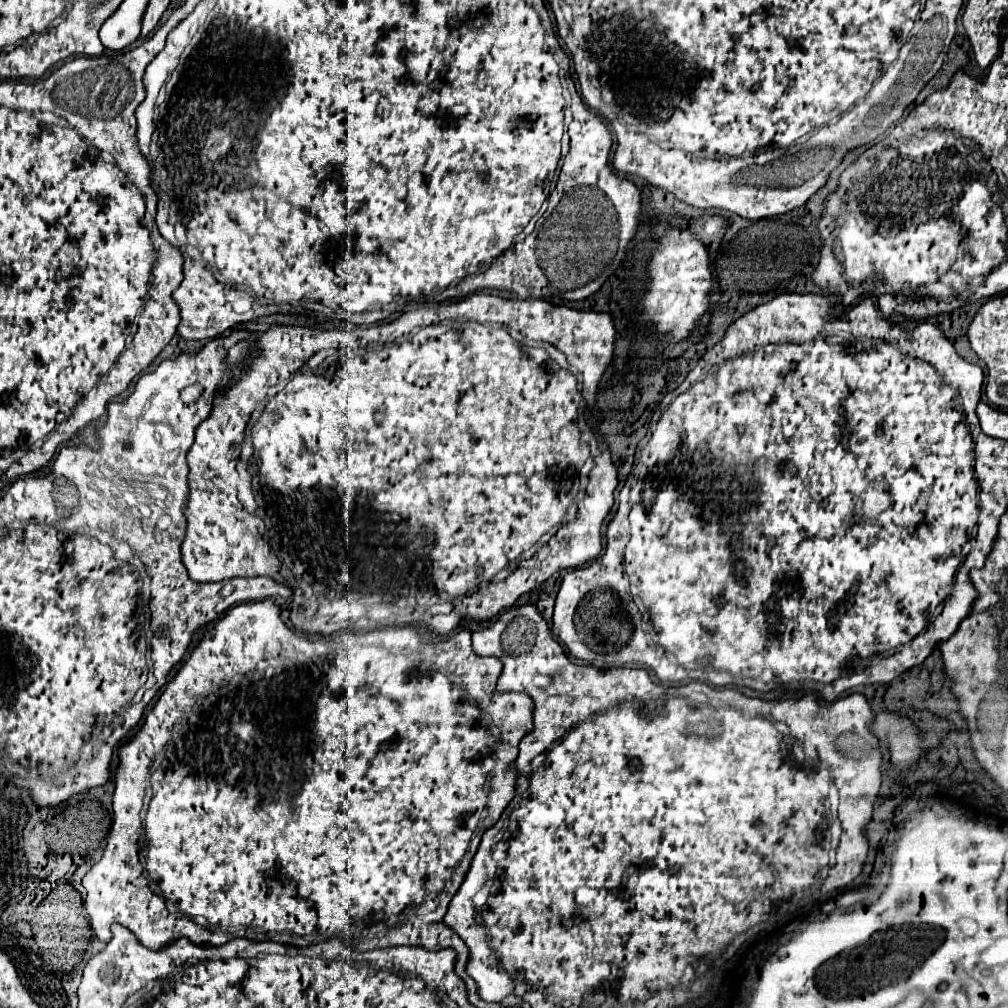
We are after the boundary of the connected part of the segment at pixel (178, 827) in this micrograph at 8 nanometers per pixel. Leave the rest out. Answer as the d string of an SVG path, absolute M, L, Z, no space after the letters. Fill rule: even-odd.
M266 599L266 601L256 601L256 603L244 603L244 605L240 605L240 607L234 607L234 609L230 609L230 611L228 611L228 613L226 613L226 615L224 615L224 617L220 617L220 619L218 619L218 621L216 621L216 623L214 623L214 627L212 627L212 629L208 629L208 631L206 631L206 633L204 633L204 635L202 635L202 639L200 639L200 641L198 641L198 645L196 645L196 647L194 647L194 651L192 651L192 653L190 653L190 657L188 657L188 661L186 661L186 663L184 663L184 665L182 665L182 667L180 667L180 669L178 669L178 671L176 671L176 675L174 675L174 677L172 677L172 681L170 681L170 683L168 683L168 685L166 685L166 687L164 687L164 691L162 691L162 695L160 695L160 697L159 697L159 699L158 699L158 701L157 701L157 702L156 702L156 703L155 703L155 705L154 705L154 707L153 707L153 709L152 709L152 710L151 710L151 711L150 711L150 712L149 712L149 713L148 713L148 717L146 717L146 721L144 721L144 725L142 725L142 729L140 729L140 731L138 731L138 733L136 733L136 735L134 735L134 737L132 737L132 739L130 739L130 741L128 741L128 743L124 743L124 745L122 745L122 747L120 747L120 751L118 751L118 759L120 759L120 763L118 763L118 769L116 769L116 791L114 791L114 823L112 823L112 829L110 829L110 833L108 833L108 837L106 837L106 847L104 847L104 853L102 853L102 859L100 859L100 861L98 861L98 863L96 863L96 865L92 865L92 869L90 869L90 871L88 871L88 873L86 873L86 875L84 875L84 879L82 879L82 885L84 885L84 889L86 889L86 899L84 899L84 907L86 907L86 911L88 911L88 915L90 915L90 927L92 927L92 931L94 931L94 933L96 933L96 937L98 937L98 939L100 939L100 941L104 941L104 943L108 943L108 941L110 941L110 925L112 925L112 923L120 923L120 925L124 925L124 927L126 927L126 929L130 929L130 931L132 931L132 933L134 933L134 935L136 935L136 939L138 939L138 941L140 941L140 943L142 943L142 945L144 945L144 947L148 947L148 949L152 949L152 951L158 951L158 949L162 949L162 947L166 947L166 945L170 945L170 943L172 943L172 941L176 941L176 939L180 939L180 937L186 937L186 939L190 939L190 941L192 941L192 943L196 943L196 945L222 945L222 943L228 943L228 941L230 941L230 939L232 939L232 935L228 935L228 933L222 933L222 931L216 931L216 929L206 929L206 927L198 927L198 925L196 925L196 923L194 923L194 921L192 921L192 919L190 919L190 917L204 917L204 919L206 919L206 921L208 921L208 923L210 923L210 925L216 925L216 927L222 927L222 929L226 929L226 927L236 927L236 925L242 925L242 927L254 927L254 929L264 929L264 933L272 933L272 931L274 931L274 933L278 933L278 931L288 931L288 933L292 933L292 935L300 935L300 937L304 937L304 935L318 935L318 937L326 937L326 939L332 939L332 937L340 937L340 933L346 933L346 931L350 931L350 929L352 929L352 925L354 925L354 921L356 921L356 935L358 935L358 931L362 931L362 939L372 939L372 931L374 931L374 937L378 937L378 935L380 935L380 933L384 933L384 931L386 931L386 929L390 929L390 927L394 927L394 925L398 925L398 923L400 923L400 921L402 921L402 917L406 917L406 915L408 915L408 913L410 913L410 909L412 909L412 907L418 907L418 905L422 905L422 901L424 901L424 895L426 895L426 897L428 897L428 895L434 895L434 893L440 893L440 891L442 891L442 889L444 889L444 885L446 885L446 881L450 881L450 877L452 877L452 875L454 875L454 867L456 867L456 863L458 863L458 861L460 861L460 859L462 859L462 857L464 857L464 853L466 853L466 849L468 849L468 845L470 845L470 839L472 839L472 833L474 833L474 837L480 837L480 835L482 835L482 833L484 833L484 831L486 831L486 829L482 829L482 831L480 831L480 829L478 829L478 827L480 827L480 825L482 825L482 823L484 823L484 819L486 819L486 817L488 817L488 801L490 801L490 789L492 789L492 787L498 787L498 785L490 785L490 781L492 781L492 777L494 777L494 775L504 775L504 777L506 777L506 779L504 779L504 781L508 781L508 783L514 783L514 787L510 787L510 785L504 785L504 791L496 791L496 793L494 793L494 797L496 797L496 799L500 799L500 801L502 801L502 799L506 799L506 797L508 797L508 799L510 799L510 797L512 797L512 799L514 799L514 789L516 789L516 777L518 777L518 771L516 771L516 769L514 769L514 767L512 767L512 763L514 763L514 761L516 761L516 757L518 757L518 743L520 743L520 741L516 741L516 739L512 739L512 737L516 737L516 735L522 735L522 737L524 737L524 735L526 735L526 733L530 733L530 731L532 731L532 729L534 729L534 723L532 723L532 711L534 711L534 703L532 703L532 699L530 699L530 697L528 697L528 695L526 695L526 693L510 693L510 691L506 691L506 693L502 693L502 691L496 691L496 679L498 679L498 677L500 677L500 671L502 671L502 661L500 661L500 659L498 659L498 657L480 657L480 655L476 655L476 653L474 653L474 651L472 651L472 643L470 643L470 631L468 631L468 629L462 629L462 631L458 631L458 633L454 633L454 635L452 635L452 637L448 637L448 639L442 639L442 641L426 641L426 639L422 639L422 637L420 637L420 635L419 635L419 626L420 626L420 625L419 625L419 623L418 623L418 624L416 624L416 625L406 625L406 626L392 626L392 627L385 627L385 628L382 628L382 627L376 627L376 623L382 623L382 621L376 621L376 617L378 617L378 615L376 615L376 611L364 611L364 607L362 607L362 605L360 605L360 603L355 603L355 607L352 607L352 609L351 609L351 610L350 610L350 611L348 611L348 616L326 616L326 615L325 615L325 614L323 614L323 612L322 612L322 610L321 610L321 604L322 604L322 602L320 602L320 601L322 601L322 600L323 600L323 599L319 599L319 608L318 608L318 610L317 610L317 611L316 611L316 612L315 612L315 614L314 614L314 616L312 616L312 617L307 617L307 616L305 616L305 615L304 615L304 614L303 614L303 613L302 613L302 612L299 612L299 619L298 619L298 621L296 621L296 622L295 622L295 623L294 623L294 625L293 625L293 626L294 626L294 627L295 627L295 628L296 628L296 629L298 629L298 630L301 630L301 631L303 631L303 632L305 632L305 633L308 633L308 634L309 634L309 633L310 633L310 634L314 634L314 633L317 633L317 634L321 634L321 635L323 635L323 636L330 636L330 635L334 635L334 634L342 634L342 633L344 633L344 632L347 632L347 631L348 631L348 632L354 632L354 635L346 635L346 637L342 637L342 641L340 641L340 639L320 639L320 637L318 637L318 638L316 638L316 639L313 639L313 638L314 638L314 637L312 637L312 636L310 636L310 635L307 635L307 637L306 637L306 636L304 636L304 635L300 635L300 634L298 634L298 633L297 633L297 634L296 634L296 633L295 633L295 631L293 631L293 630L292 630L292 629L291 629L291 628L290 628L290 627L288 627L288 626L287 626L287 625L286 625L286 624L285 624L285 622L284 622L284 621L283 621L283 620L282 620L282 619L280 619L280 613L281 613L281 610L280 610L280 608L279 608L279 607L278 607L278 606L277 606L277 605L276 605L276 603L274 603L274 601L272 601L272 599ZM163 747L164 747L164 759L162 759L162 763L160 763L160 769L158 769L158 771L154 771L154 773L152 773L152 793L154 793L154 795L152 795L152 801L150 801L150 805L148 805L148 811L146 811L146 817L144 817L144 839L146 839L146 841L144 841L144 843L142 843L142 857L144 857L144 869L146 869L146 873L148 873L148 879L150 879L150 881L154 881L154 883L156 883L156 885L158 885L158 888L154 888L154 890L153 890L153 891L154 891L154 892L155 892L155 893L156 893L156 895L161 895L161 894L162 894L162 895L164 895L164 897L156 897L156 895L154 895L154 893L152 893L152 891L150 891L150 887L148 887L148 879L146 879L146 877L144 877L144 875L142 875L142 867L140 867L140 857L138 857L138 855L140 855L140 853L138 853L138 839L140 839L140 837L142 837L142 827L140 827L140 823L142 823L142 819L140 819L140 813L142 813L142 799L144 799L144 791L146 791L146 787L148 787L148 777L150 777L150 773L148 773L148 769L150 769L150 763L152 763L152 759L154 759L154 755L155 755L155 753L157 753L157 752L159 752L159 751L162 751L162 750L163 750ZM164 899L166 899L166 901L168 901L168 903L172 903L172 905L174 905L174 907L176 907L176 909L180 909L180 911L182 911L182 913L184 913L184 915L186 915L186 917L182 917L182 915L172 915L172 913L170 913L170 911L168 911L168 909L166 909L166 905L164 905Z

